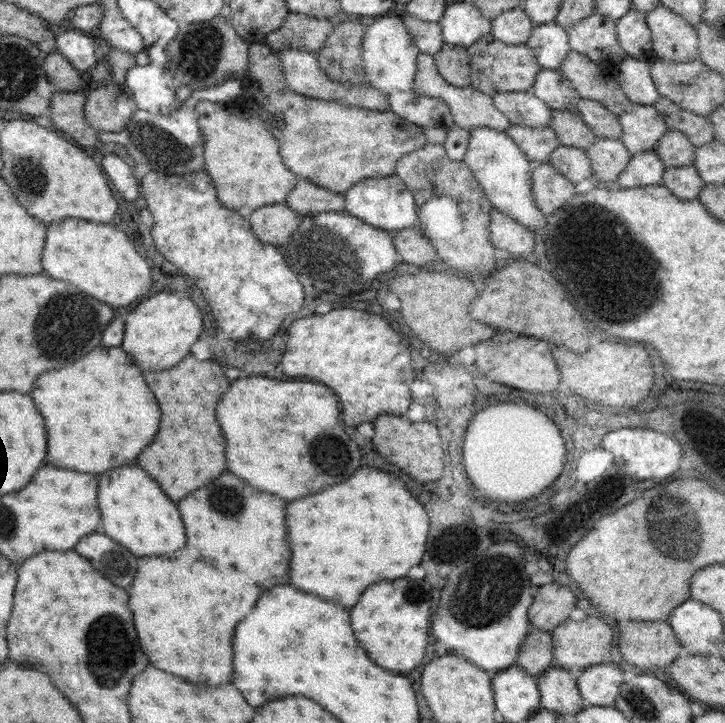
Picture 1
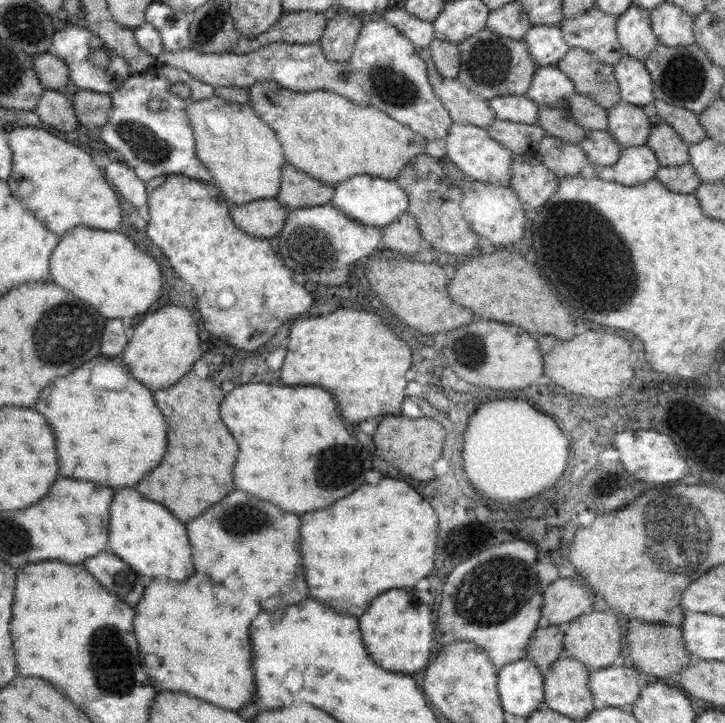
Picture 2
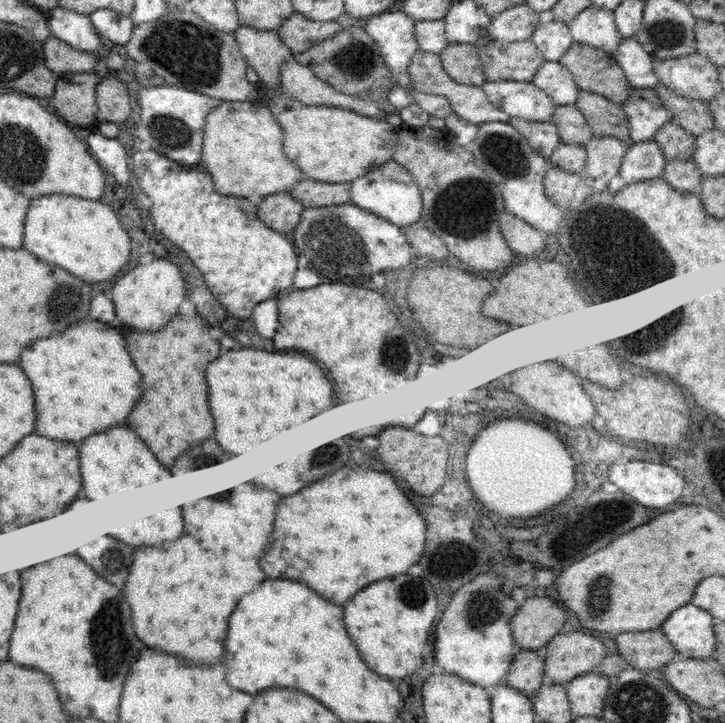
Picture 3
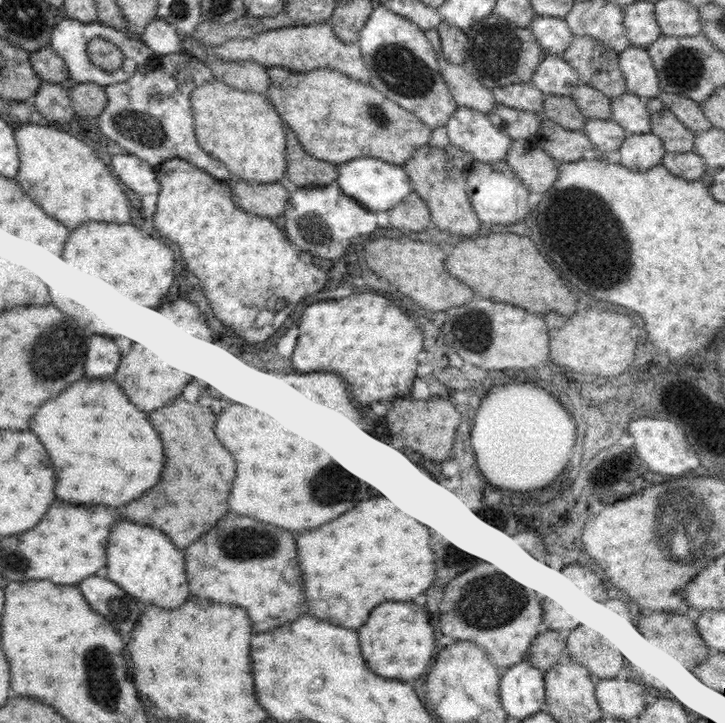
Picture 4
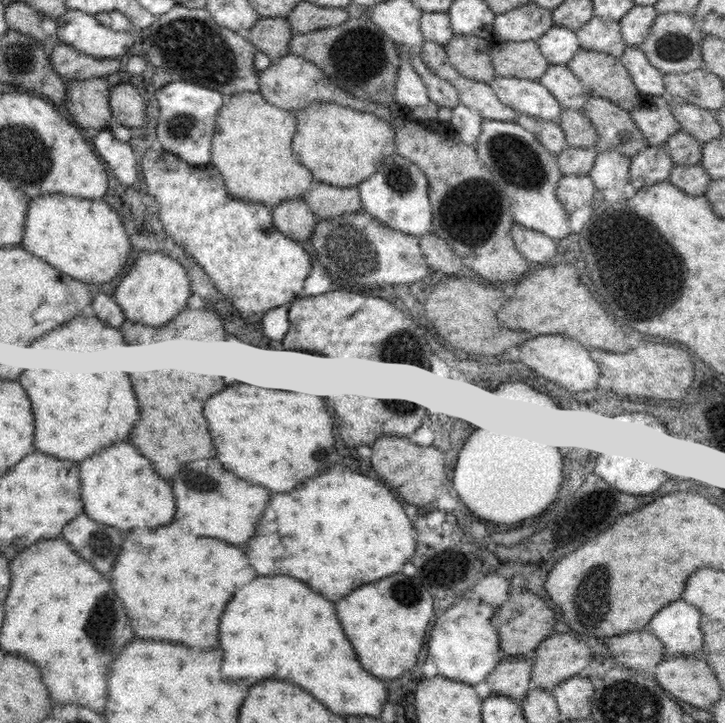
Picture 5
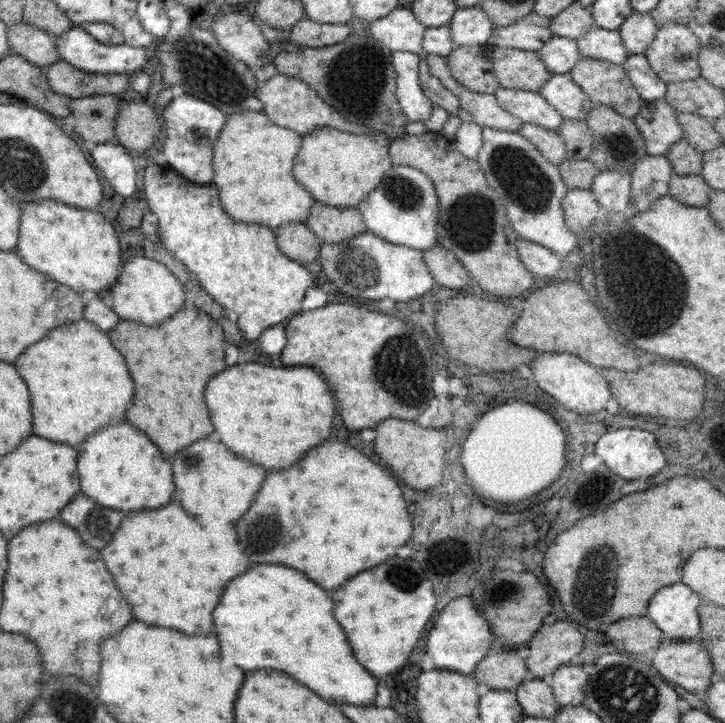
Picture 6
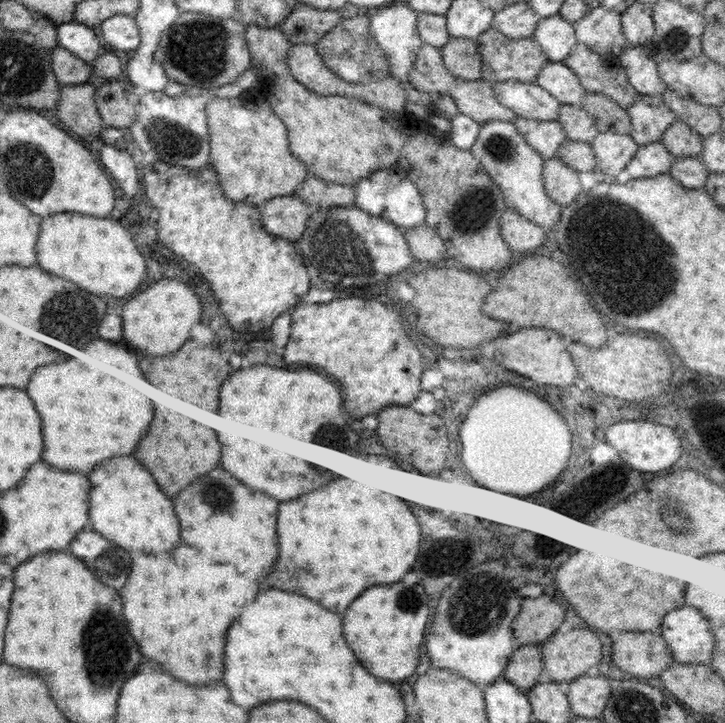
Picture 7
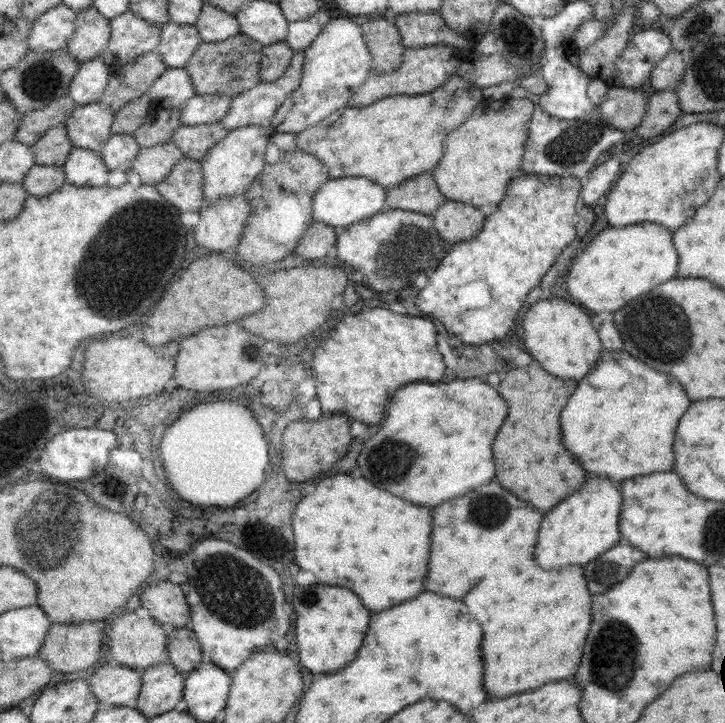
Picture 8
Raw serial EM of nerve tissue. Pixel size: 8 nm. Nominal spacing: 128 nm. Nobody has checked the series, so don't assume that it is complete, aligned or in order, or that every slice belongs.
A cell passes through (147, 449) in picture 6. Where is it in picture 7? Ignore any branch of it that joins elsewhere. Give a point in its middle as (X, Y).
(124, 507)

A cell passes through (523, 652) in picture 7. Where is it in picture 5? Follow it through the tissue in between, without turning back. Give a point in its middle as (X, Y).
(511, 680)

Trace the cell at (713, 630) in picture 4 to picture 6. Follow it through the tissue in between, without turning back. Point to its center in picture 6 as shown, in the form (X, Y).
(673, 610)

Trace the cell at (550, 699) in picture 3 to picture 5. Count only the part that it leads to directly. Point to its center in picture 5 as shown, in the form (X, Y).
(539, 709)

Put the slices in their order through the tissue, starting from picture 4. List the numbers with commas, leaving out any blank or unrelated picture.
4, 2, 8, 1, 7, 3, 5, 6

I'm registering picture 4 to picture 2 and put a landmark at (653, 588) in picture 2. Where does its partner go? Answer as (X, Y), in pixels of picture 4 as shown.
(660, 577)

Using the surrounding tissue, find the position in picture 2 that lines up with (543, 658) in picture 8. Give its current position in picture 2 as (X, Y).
(181, 658)

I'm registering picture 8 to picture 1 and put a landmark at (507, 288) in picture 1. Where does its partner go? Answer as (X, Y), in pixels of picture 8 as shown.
(217, 288)

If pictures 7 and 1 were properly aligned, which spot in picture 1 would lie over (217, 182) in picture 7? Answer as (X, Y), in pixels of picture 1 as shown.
(213, 192)

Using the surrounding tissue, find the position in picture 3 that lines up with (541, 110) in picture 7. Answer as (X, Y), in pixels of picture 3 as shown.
(534, 110)

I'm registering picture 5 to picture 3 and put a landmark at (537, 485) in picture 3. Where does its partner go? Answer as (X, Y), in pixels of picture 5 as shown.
(527, 484)

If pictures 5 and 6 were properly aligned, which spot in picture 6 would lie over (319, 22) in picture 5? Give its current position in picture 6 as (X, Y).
(317, 38)

